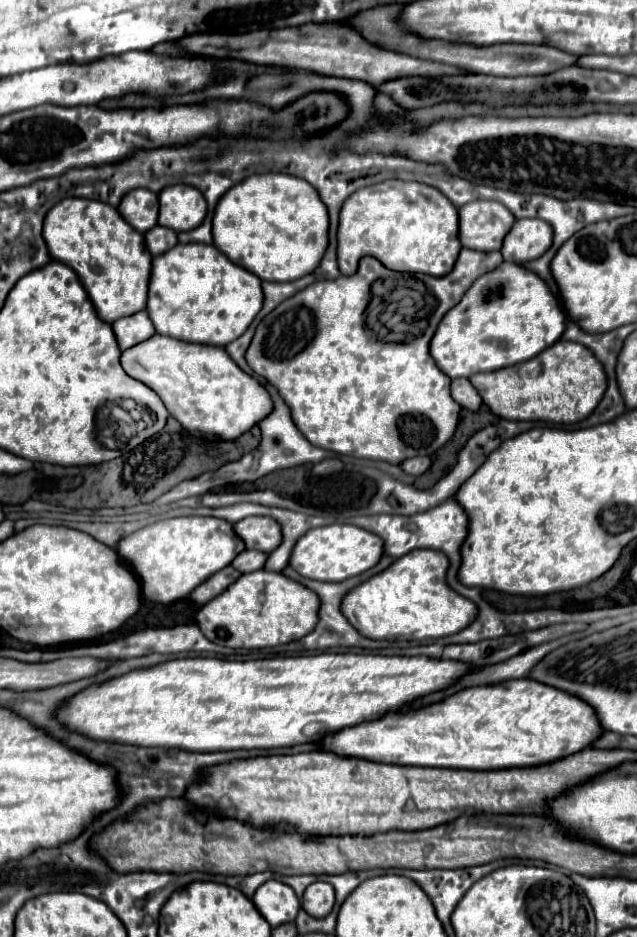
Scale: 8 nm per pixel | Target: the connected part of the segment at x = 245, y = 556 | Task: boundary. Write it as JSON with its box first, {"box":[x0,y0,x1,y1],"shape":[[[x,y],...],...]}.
{"box":[231,550,267,574],"shape":[[[243,550],[241,554],[235,556],[231,566],[235,566],[235,570],[245,574],[245,572],[255,572],[255,570],[263,568],[265,560],[267,560],[267,554],[263,554],[259,550]]]}

